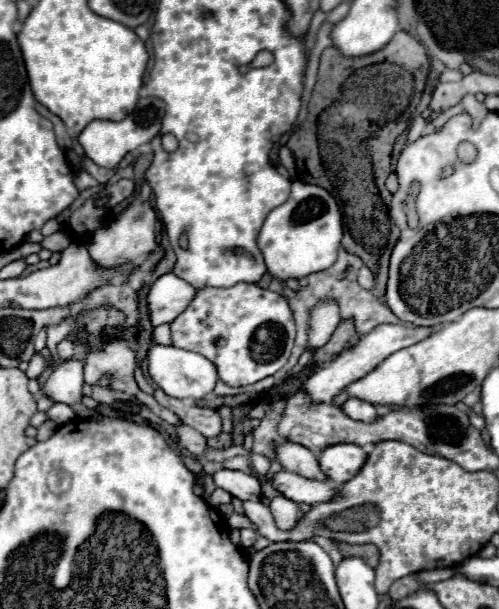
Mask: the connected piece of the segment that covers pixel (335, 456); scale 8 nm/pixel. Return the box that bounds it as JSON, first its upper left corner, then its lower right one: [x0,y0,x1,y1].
[320,444,368,484]

